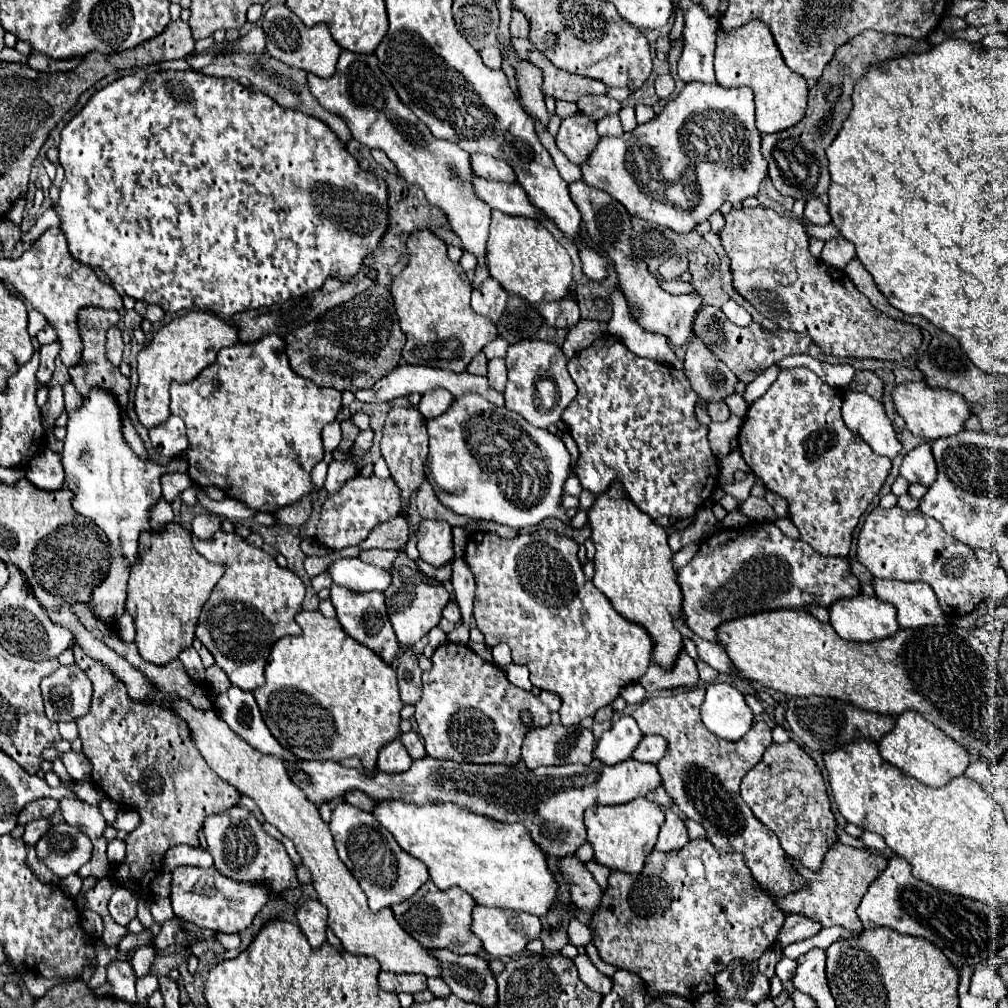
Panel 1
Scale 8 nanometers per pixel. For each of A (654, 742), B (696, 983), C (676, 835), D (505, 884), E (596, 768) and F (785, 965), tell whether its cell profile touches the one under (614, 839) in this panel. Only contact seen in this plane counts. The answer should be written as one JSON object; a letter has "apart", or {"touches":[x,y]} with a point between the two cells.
{"A":"apart","B":{"touches":[634,872]},"C":{"touches":[659,829]},"D":"apart","E":{"touches":[605,805]},"F":"apart"}

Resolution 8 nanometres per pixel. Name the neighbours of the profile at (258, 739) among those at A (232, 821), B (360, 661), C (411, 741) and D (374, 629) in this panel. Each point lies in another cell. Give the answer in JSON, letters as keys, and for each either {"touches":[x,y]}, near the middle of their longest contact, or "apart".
{"A":"apart","B":{"touches":[269,729]},"C":"apart","D":"apart"}

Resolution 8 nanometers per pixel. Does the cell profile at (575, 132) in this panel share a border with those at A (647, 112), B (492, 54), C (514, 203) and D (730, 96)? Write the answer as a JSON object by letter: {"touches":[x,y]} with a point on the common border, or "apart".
{"A":"apart","B":"apart","C":"apart","D":{"touches":[590,151]}}

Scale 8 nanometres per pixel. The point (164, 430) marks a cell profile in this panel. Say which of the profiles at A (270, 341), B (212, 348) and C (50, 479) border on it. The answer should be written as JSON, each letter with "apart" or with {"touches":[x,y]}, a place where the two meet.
{"A":{"touches":[186,430]},"B":{"touches":[161,423]},"C":"apart"}

